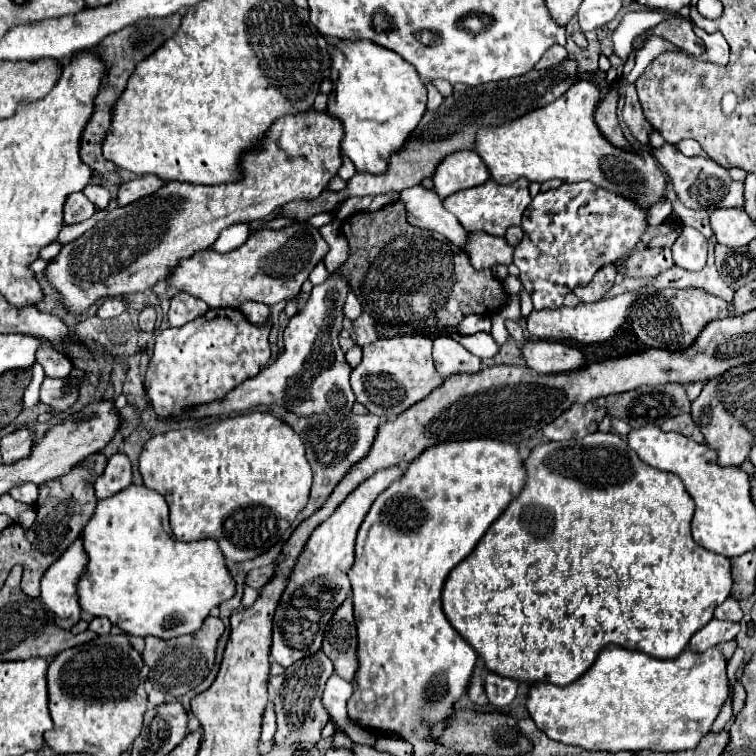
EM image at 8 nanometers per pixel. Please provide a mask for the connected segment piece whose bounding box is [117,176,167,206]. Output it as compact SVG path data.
M139 176L139 178L129 180L123 186L119 186L117 202L119 202L119 206L127 206L127 204L137 202L137 200L141 200L145 196L151 196L151 192L157 192L165 184L167 182L165 180L157 180L157 176Z

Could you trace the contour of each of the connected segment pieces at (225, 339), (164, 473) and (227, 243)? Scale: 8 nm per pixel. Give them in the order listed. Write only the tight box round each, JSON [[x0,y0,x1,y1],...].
[[145,308,269,420],[139,412,311,562],[211,223,250,252]]

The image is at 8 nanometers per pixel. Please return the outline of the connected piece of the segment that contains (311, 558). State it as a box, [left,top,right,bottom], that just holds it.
[271,466,403,668]

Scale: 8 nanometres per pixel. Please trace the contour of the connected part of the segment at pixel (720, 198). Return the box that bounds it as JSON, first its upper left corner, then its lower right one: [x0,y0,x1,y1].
[655,144,745,208]

